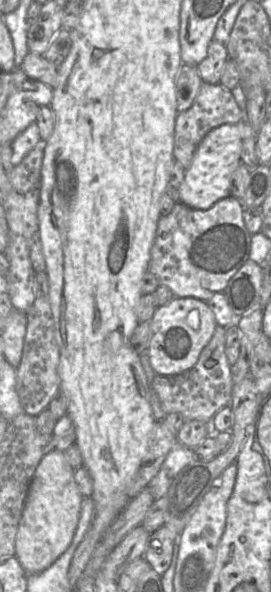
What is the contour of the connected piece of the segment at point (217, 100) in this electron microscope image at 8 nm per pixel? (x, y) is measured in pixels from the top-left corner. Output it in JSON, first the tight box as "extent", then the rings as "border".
{"extent":[173,82,243,169],"border":[[[202,82],[200,90],[193,105],[178,113],[175,122],[173,156],[185,169],[191,164],[194,152],[204,138],[212,129],[223,124],[236,124],[243,118],[243,111],[236,103],[230,90],[224,88],[220,83],[208,84]]]}

